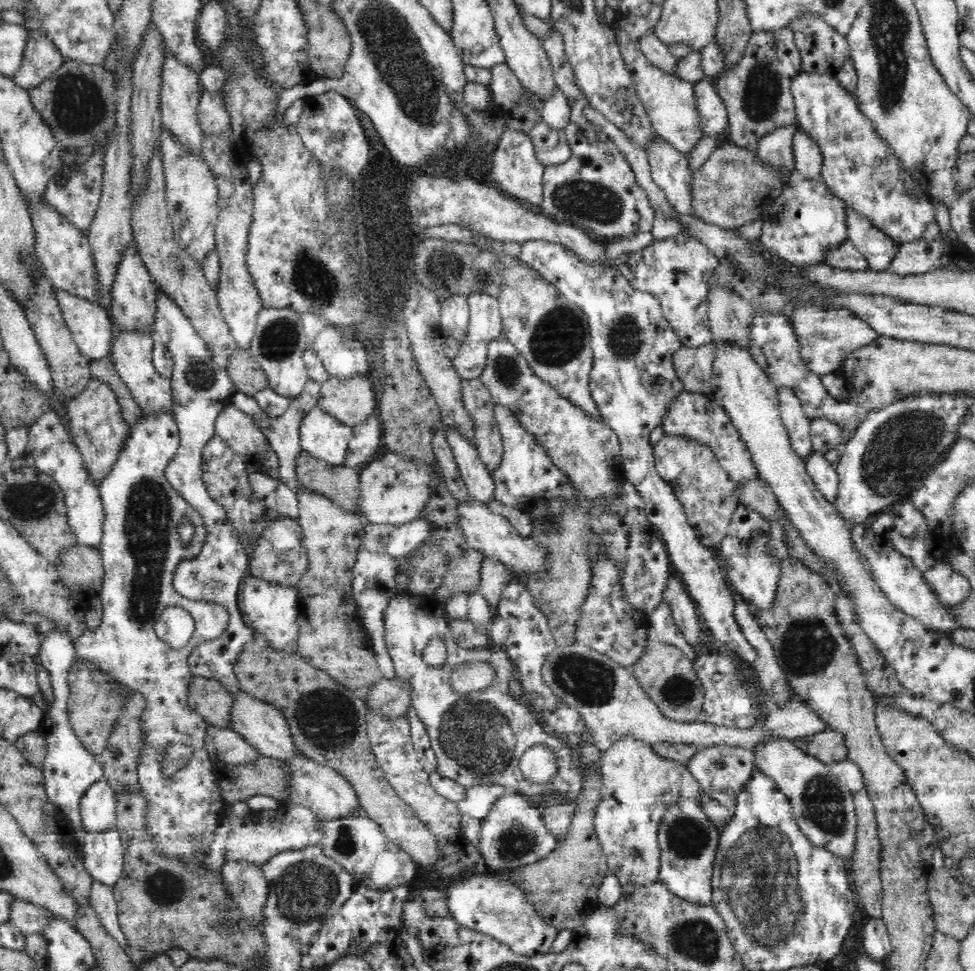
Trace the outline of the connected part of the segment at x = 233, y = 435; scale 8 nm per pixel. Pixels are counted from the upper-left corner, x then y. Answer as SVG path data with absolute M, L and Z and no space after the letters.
M236 406L225 407L216 418L215 435L220 436L234 452L245 457L255 470L270 478L279 478L279 458L270 447L268 438L250 415Z

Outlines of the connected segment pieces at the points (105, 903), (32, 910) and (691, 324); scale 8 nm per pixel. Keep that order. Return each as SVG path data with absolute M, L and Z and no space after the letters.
M94 881L89 899L90 905L97 913L104 929L118 941L122 948L126 949L128 947L128 939L126 939L126 935L119 924L118 904L116 903L113 889Z
M14 898L9 924L16 926L16 928L20 929L20 932L23 932L25 935L40 934L40 932L42 932L44 928L47 928L56 918L58 918L58 916L46 908Z
M682 233L653 242L642 250L626 252L612 260L612 264L628 279L632 288L649 292L659 300L667 323L683 346L690 348L698 348L713 339L707 313L707 294L709 280L719 262L719 258L697 238Z

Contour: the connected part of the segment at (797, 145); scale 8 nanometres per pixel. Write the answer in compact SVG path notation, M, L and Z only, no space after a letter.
M799 130L794 134L793 153L795 172L798 178L816 180L821 178L823 157L821 148L810 138L809 134Z

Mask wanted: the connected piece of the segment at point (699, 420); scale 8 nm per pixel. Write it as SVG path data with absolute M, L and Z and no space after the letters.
M680 392L674 398L674 404L670 404L668 412L661 418L662 429L666 436L680 436L713 450L718 462L725 469L730 480L740 484L746 480L756 479L757 466L754 464L751 452L746 448L738 430L734 427L725 409L714 400L710 400L704 394L692 392Z

